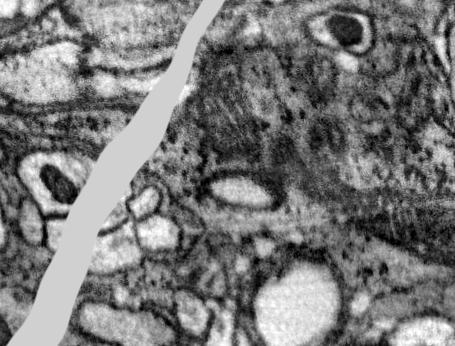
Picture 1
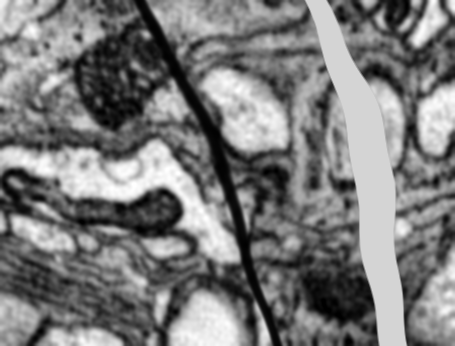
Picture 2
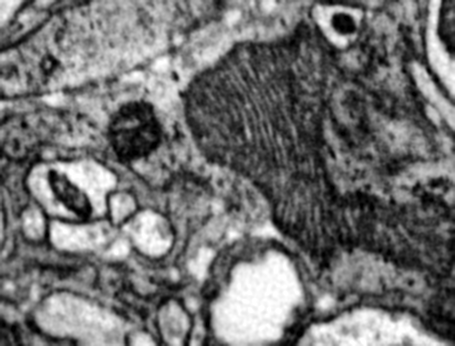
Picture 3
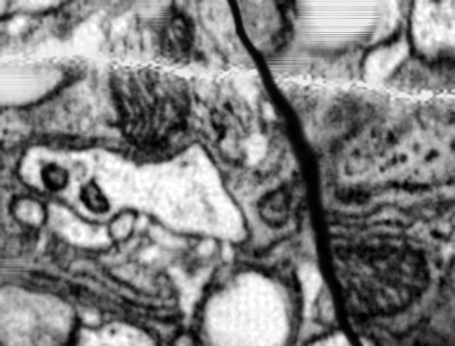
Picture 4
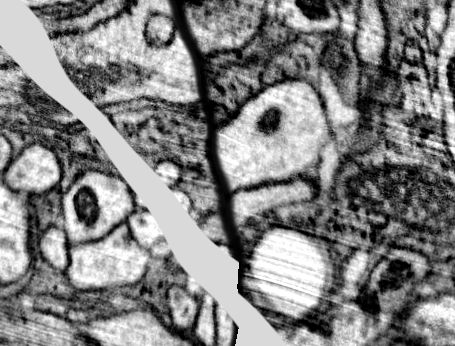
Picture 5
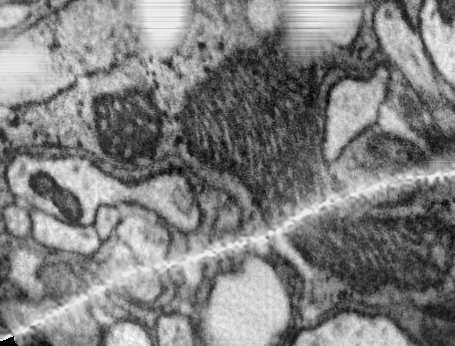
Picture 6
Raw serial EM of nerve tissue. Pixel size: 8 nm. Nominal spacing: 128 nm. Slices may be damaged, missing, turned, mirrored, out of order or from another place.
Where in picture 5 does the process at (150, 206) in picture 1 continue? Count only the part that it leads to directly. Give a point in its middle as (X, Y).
(167, 174)

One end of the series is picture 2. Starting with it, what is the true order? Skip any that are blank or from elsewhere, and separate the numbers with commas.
2, 4, 6, 3, 1, 5

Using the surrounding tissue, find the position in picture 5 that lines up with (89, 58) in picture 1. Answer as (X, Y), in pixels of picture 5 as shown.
(130, 51)

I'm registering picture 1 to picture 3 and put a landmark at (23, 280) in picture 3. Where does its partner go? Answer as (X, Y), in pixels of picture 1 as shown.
(7, 270)

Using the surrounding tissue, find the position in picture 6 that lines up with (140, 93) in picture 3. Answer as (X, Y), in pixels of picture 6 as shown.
(135, 95)

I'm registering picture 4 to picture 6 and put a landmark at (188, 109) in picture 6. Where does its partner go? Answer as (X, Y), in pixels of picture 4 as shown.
(215, 101)

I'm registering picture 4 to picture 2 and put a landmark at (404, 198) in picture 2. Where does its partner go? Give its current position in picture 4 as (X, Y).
(383, 207)

